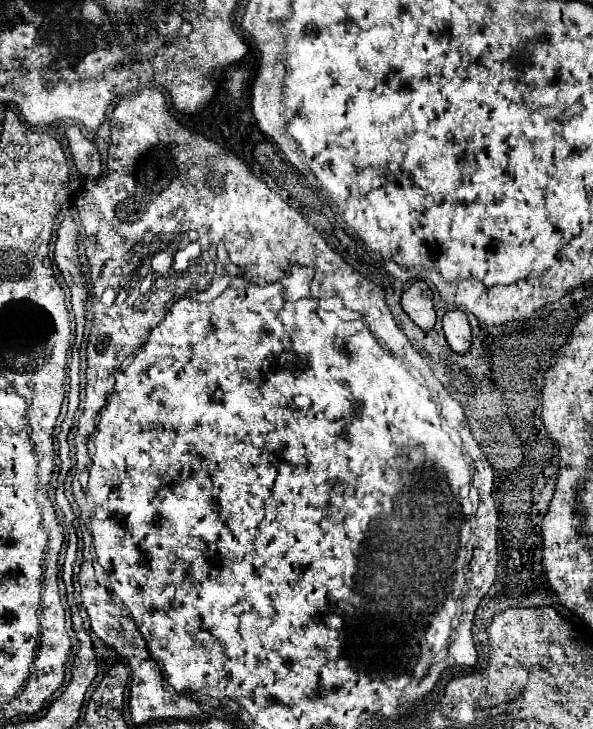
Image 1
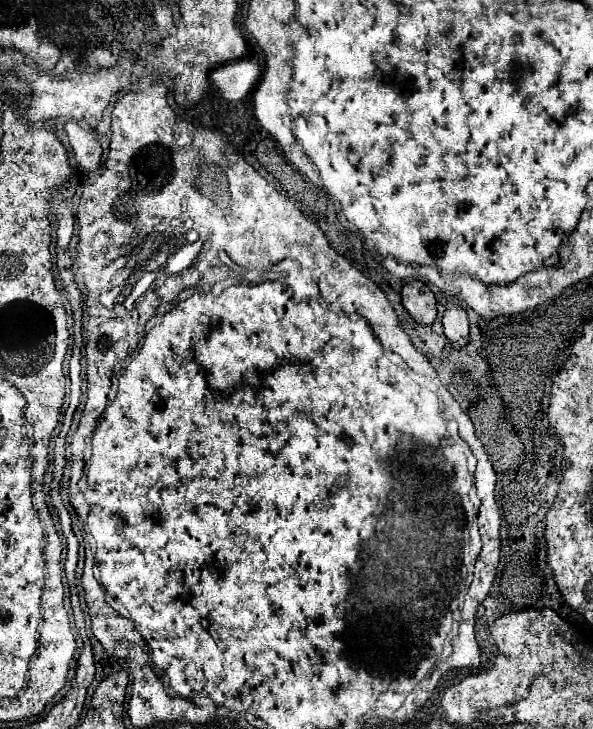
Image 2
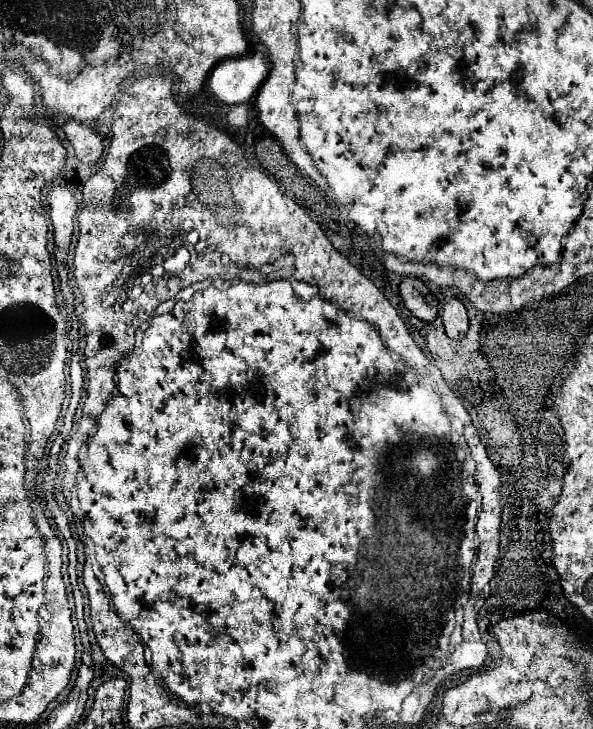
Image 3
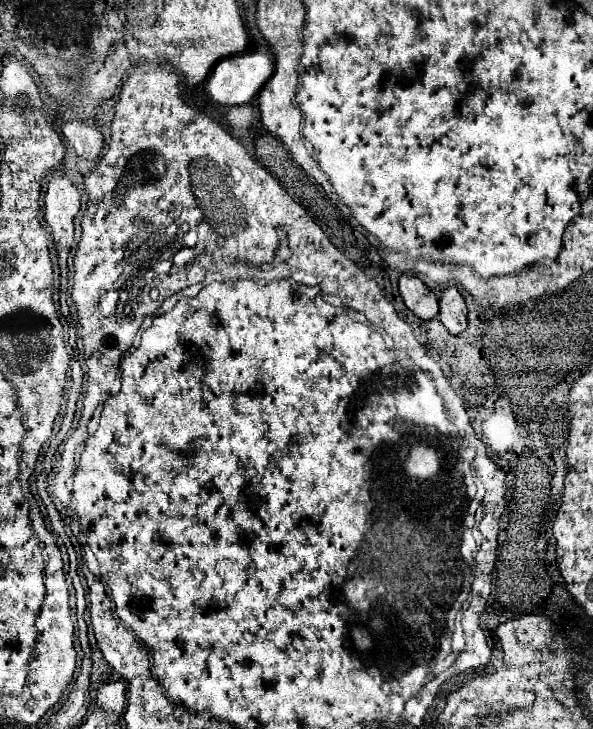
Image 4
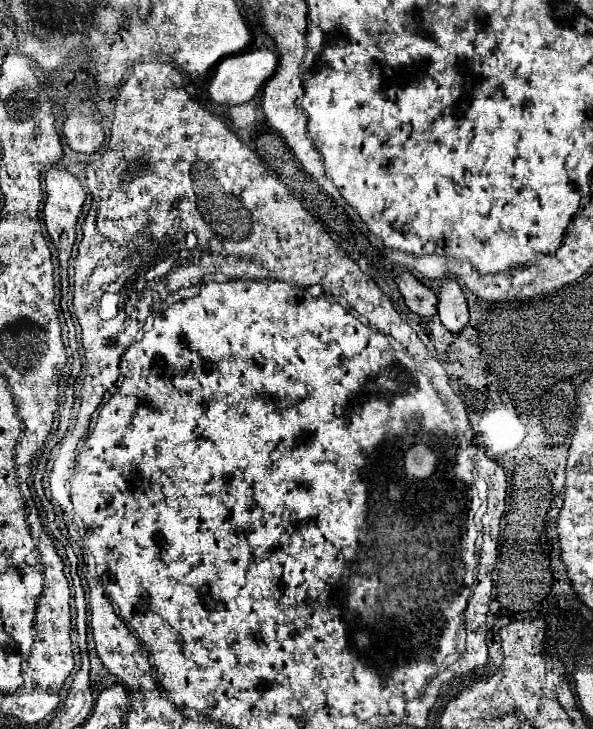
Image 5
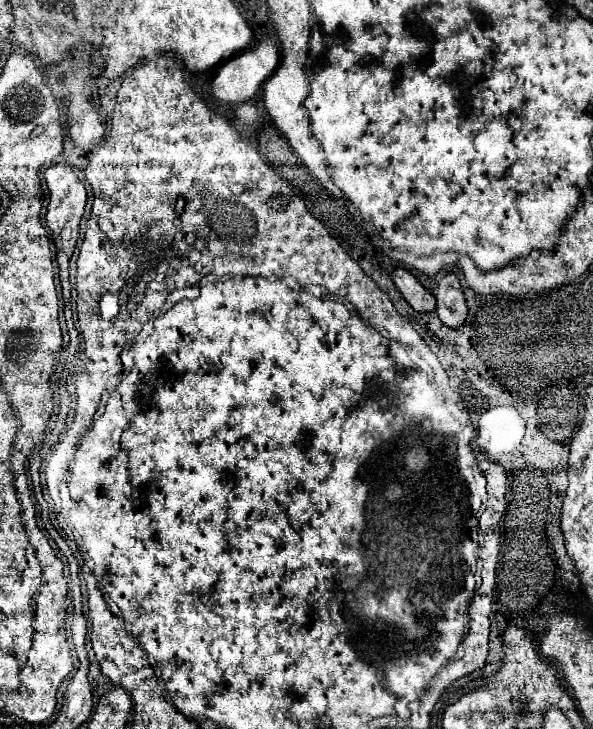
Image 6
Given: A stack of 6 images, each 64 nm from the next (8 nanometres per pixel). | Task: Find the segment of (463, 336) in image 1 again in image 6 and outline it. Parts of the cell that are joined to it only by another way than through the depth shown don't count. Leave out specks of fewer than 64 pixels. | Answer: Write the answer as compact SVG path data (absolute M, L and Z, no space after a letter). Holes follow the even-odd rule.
M446 274L440 280L436 300L438 300L436 312L438 312L444 326L454 328L454 326L460 326L466 322L466 316L468 316L466 298L464 298L460 282L454 274Z

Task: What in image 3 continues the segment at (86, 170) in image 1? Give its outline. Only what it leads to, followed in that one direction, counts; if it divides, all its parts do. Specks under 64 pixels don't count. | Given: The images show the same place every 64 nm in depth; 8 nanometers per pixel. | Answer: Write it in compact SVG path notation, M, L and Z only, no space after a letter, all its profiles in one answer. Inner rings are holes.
M70 120L64 124L64 132L66 132L68 142L74 146L78 160L82 160L84 164L90 164L90 166L94 166L100 160L102 138L90 126Z

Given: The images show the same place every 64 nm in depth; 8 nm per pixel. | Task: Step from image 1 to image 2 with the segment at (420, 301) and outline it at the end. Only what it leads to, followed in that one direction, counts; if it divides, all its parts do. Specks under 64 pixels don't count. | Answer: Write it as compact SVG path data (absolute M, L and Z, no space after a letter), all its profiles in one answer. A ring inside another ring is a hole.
M412 280L402 288L402 306L418 324L430 326L436 320L436 298L420 280Z

